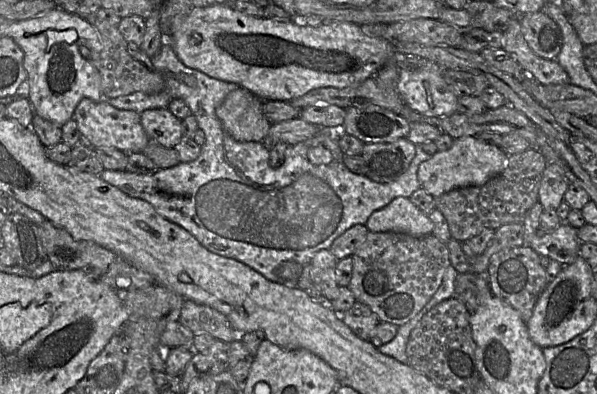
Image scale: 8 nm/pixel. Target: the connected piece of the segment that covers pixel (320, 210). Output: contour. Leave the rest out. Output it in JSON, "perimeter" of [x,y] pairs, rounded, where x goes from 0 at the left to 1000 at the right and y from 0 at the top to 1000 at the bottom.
{"perimeter":[[[276,109],[268,127],[251,147],[256,168],[265,183],[268,183],[275,198],[276,218],[271,234],[278,234],[285,241],[288,251],[303,251],[318,274],[320,289],[327,297],[332,322],[340,332],[343,343],[343,363],[337,376],[333,396],[322,411],[302,411],[291,424],[266,429],[258,442],[235,442],[221,439],[211,434],[198,431],[179,431],[176,429],[166,449],[179,462],[181,467],[193,472],[201,480],[211,495],[241,508],[253,518],[260,536],[283,558],[285,563],[305,576],[323,596],[333,617],[342,624],[347,635],[358,645],[365,645],[374,652],[389,655],[407,670],[425,683],[446,708],[467,718],[467,703],[464,698],[466,680],[477,665],[496,665],[506,673],[519,670],[524,652],[531,640],[538,635],[551,635],[559,609],[575,594],[580,584],[588,579],[596,569],[611,571],[620,546],[645,523],[648,523],[658,505],[665,500],[685,503],[692,487],[705,477],[704,462],[700,457],[698,434],[702,419],[717,406],[722,393],[712,388],[704,368],[697,368],[697,391],[690,406],[685,426],[670,444],[663,457],[650,464],[633,464],[620,457],[615,449],[595,442],[588,437],[576,416],[575,398],[576,388],[568,371],[568,338],[563,330],[539,327],[521,353],[509,360],[503,360],[491,371],[484,371],[477,388],[477,404],[469,424],[459,426],[452,419],[452,383],[451,373],[442,360],[399,360],[387,343],[384,343],[374,325],[369,305],[362,294],[362,274],[370,266],[380,239],[387,231],[400,223],[395,213],[382,211],[372,203],[365,203],[348,190],[330,180],[327,175],[317,173],[307,162],[307,157],[296,142],[293,127],[283,109]]]}

